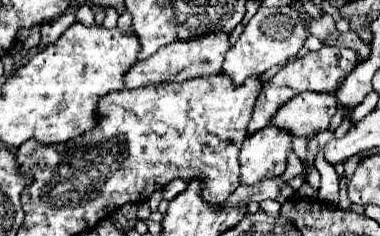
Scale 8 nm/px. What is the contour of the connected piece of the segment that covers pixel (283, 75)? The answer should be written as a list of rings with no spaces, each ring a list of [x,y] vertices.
[[[322,47],[316,53],[306,53],[302,59],[286,63],[270,81],[266,81],[252,113],[252,121],[248,125],[248,133],[252,135],[254,131],[266,127],[270,117],[278,113],[278,109],[290,101],[294,95],[304,93],[304,91],[334,91],[342,79],[352,73],[352,69],[358,65],[358,53],[346,47]]]

